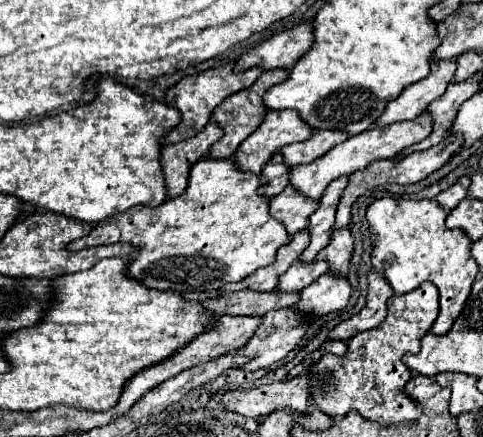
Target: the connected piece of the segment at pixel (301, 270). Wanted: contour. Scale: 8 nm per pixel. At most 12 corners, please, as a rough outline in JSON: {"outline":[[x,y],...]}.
{"outline":[[294,263],[274,293],[298,293],[326,273],[326,263]]}

